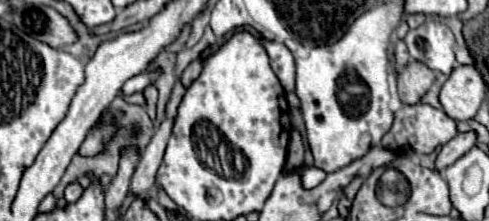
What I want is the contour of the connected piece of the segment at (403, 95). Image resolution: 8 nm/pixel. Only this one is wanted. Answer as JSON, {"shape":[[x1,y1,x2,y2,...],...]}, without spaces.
{"shape":[[409,62,397,76,397,90,403,104,417,104,435,82,435,72,421,62]]}

